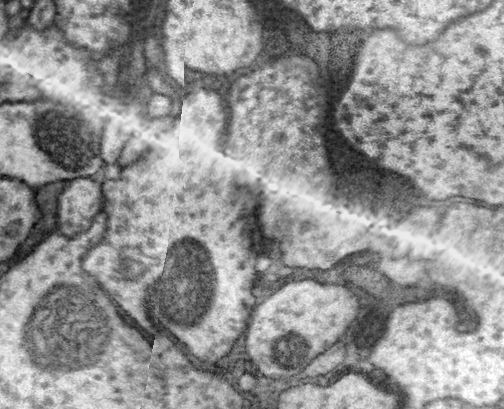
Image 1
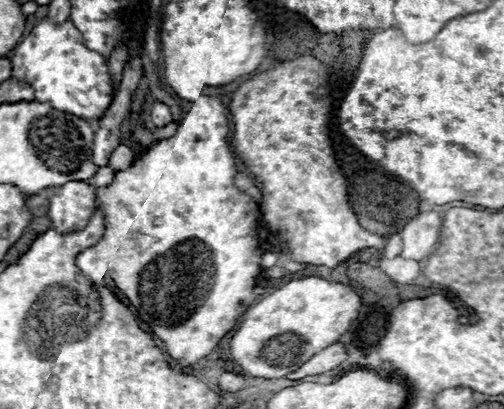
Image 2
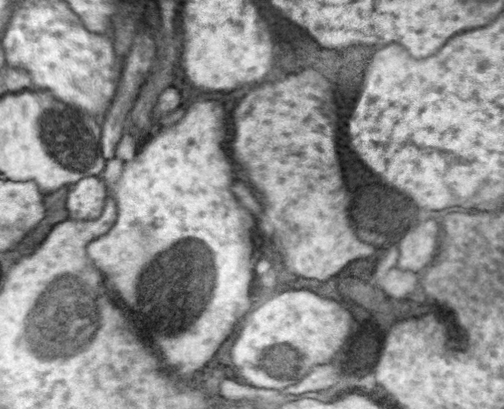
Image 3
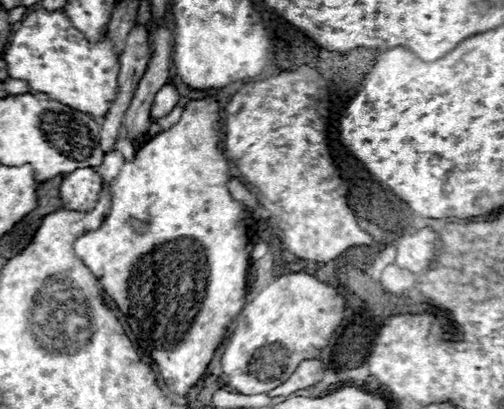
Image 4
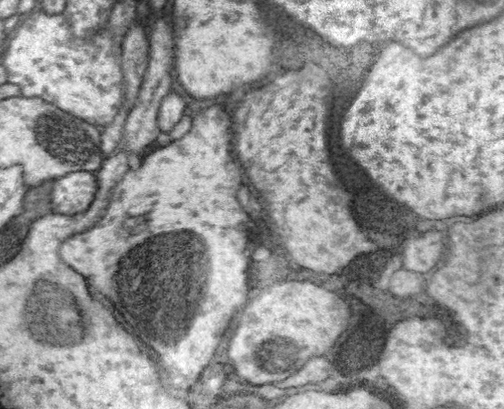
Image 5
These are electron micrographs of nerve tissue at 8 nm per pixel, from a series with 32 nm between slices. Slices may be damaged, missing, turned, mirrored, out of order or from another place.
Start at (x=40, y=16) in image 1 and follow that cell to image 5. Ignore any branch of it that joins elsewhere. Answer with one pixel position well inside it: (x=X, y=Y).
(x=55, y=0)

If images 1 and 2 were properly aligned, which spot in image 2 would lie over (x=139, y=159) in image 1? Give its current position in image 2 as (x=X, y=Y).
(x=131, y=162)

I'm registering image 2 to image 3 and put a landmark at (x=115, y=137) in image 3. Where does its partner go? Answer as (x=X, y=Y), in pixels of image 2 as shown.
(x=108, y=146)

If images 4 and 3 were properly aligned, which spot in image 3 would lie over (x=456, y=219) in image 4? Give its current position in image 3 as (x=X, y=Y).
(x=459, y=208)

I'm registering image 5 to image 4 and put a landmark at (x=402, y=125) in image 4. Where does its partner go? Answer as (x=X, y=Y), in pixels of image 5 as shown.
(x=401, y=128)

